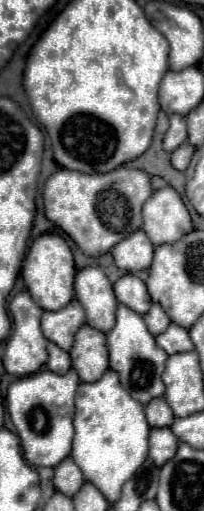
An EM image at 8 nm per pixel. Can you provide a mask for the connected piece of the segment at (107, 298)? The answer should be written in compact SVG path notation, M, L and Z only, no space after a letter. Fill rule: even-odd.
M85 267L75 277L75 297L87 313L87 325L107 333L115 325L117 299L113 285L99 267Z

